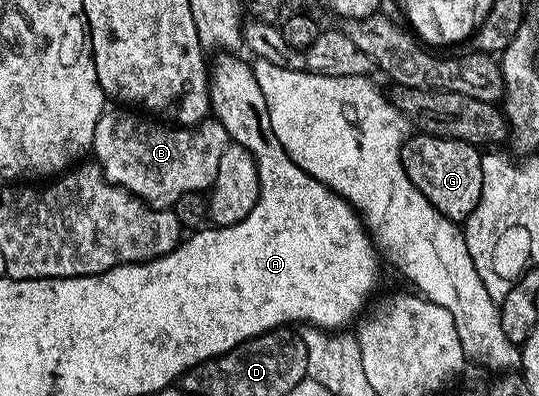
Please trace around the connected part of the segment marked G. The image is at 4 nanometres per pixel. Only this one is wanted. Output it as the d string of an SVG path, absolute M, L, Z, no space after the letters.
M409 135L400 151L400 161L414 186L446 218L457 222L468 219L482 198L481 149L461 140L441 136Z

